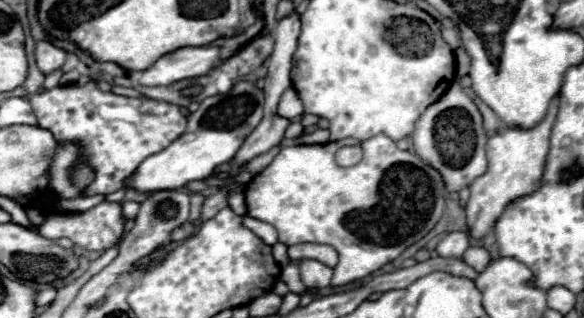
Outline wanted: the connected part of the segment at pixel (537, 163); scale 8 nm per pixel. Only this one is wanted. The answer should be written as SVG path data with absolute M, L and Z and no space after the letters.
M558 97L552 99L548 113L538 127L530 131L504 127L498 135L488 139L488 145L486 145L488 171L470 185L470 199L466 205L466 221L468 221L470 235L474 239L482 239L484 235L488 235L492 227L496 225L498 217L502 215L502 211L514 199L532 195L540 187L542 171L546 165L546 155L548 155L548 141L550 141L556 113L558 113Z

